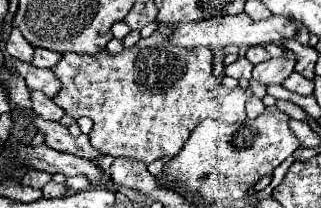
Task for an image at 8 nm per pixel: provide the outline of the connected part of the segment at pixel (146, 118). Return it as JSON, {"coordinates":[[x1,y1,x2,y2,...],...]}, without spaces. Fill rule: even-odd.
{"coordinates":[[164,26,162,34,152,34,148,38,140,38,130,50,124,50,116,56,110,56,106,50,94,56,82,54,64,54,62,60,52,68,56,78,62,82,60,92,52,98,54,104,66,110,68,116,80,118,88,116,94,122,90,132,90,142,96,150,110,156,128,156,150,164,158,158,176,156,186,144,190,130,198,126,198,122,206,118,216,118,224,122,242,122,246,118,246,92,240,88,226,90,220,80,212,74,214,52,208,48,178,48,166,42,168,26]]}

